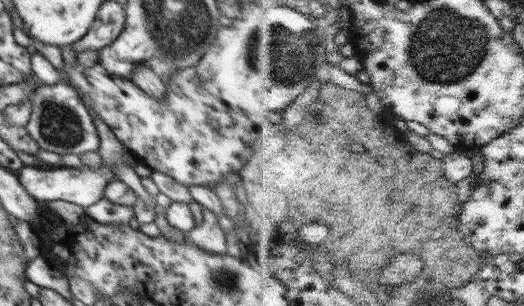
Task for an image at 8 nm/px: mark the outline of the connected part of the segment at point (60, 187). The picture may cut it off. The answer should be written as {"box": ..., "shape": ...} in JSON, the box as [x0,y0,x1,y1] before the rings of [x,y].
{"box":[16,163,116,208],"shape":[[[104,163],[100,170],[92,170],[85,165],[79,169],[57,167],[52,171],[42,171],[36,167],[24,166],[16,174],[22,187],[26,189],[26,193],[36,201],[51,203],[60,199],[68,201],[68,203],[75,203],[83,208],[90,207],[90,205],[100,201],[104,197],[106,184],[116,180],[116,173],[112,172],[110,167]]]}

